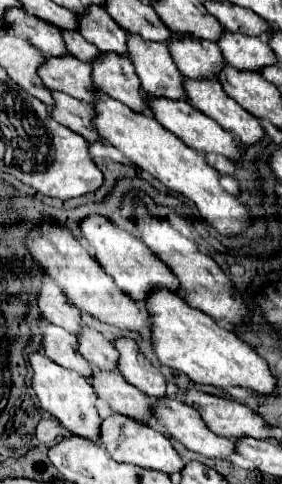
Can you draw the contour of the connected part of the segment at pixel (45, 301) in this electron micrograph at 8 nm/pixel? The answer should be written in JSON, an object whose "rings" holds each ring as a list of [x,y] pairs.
{"rings":[[[44,280],[38,294],[38,308],[50,322],[64,326],[64,330],[76,334],[76,322],[80,322],[82,310],[78,310],[64,298],[64,290],[60,290],[56,282]]]}

